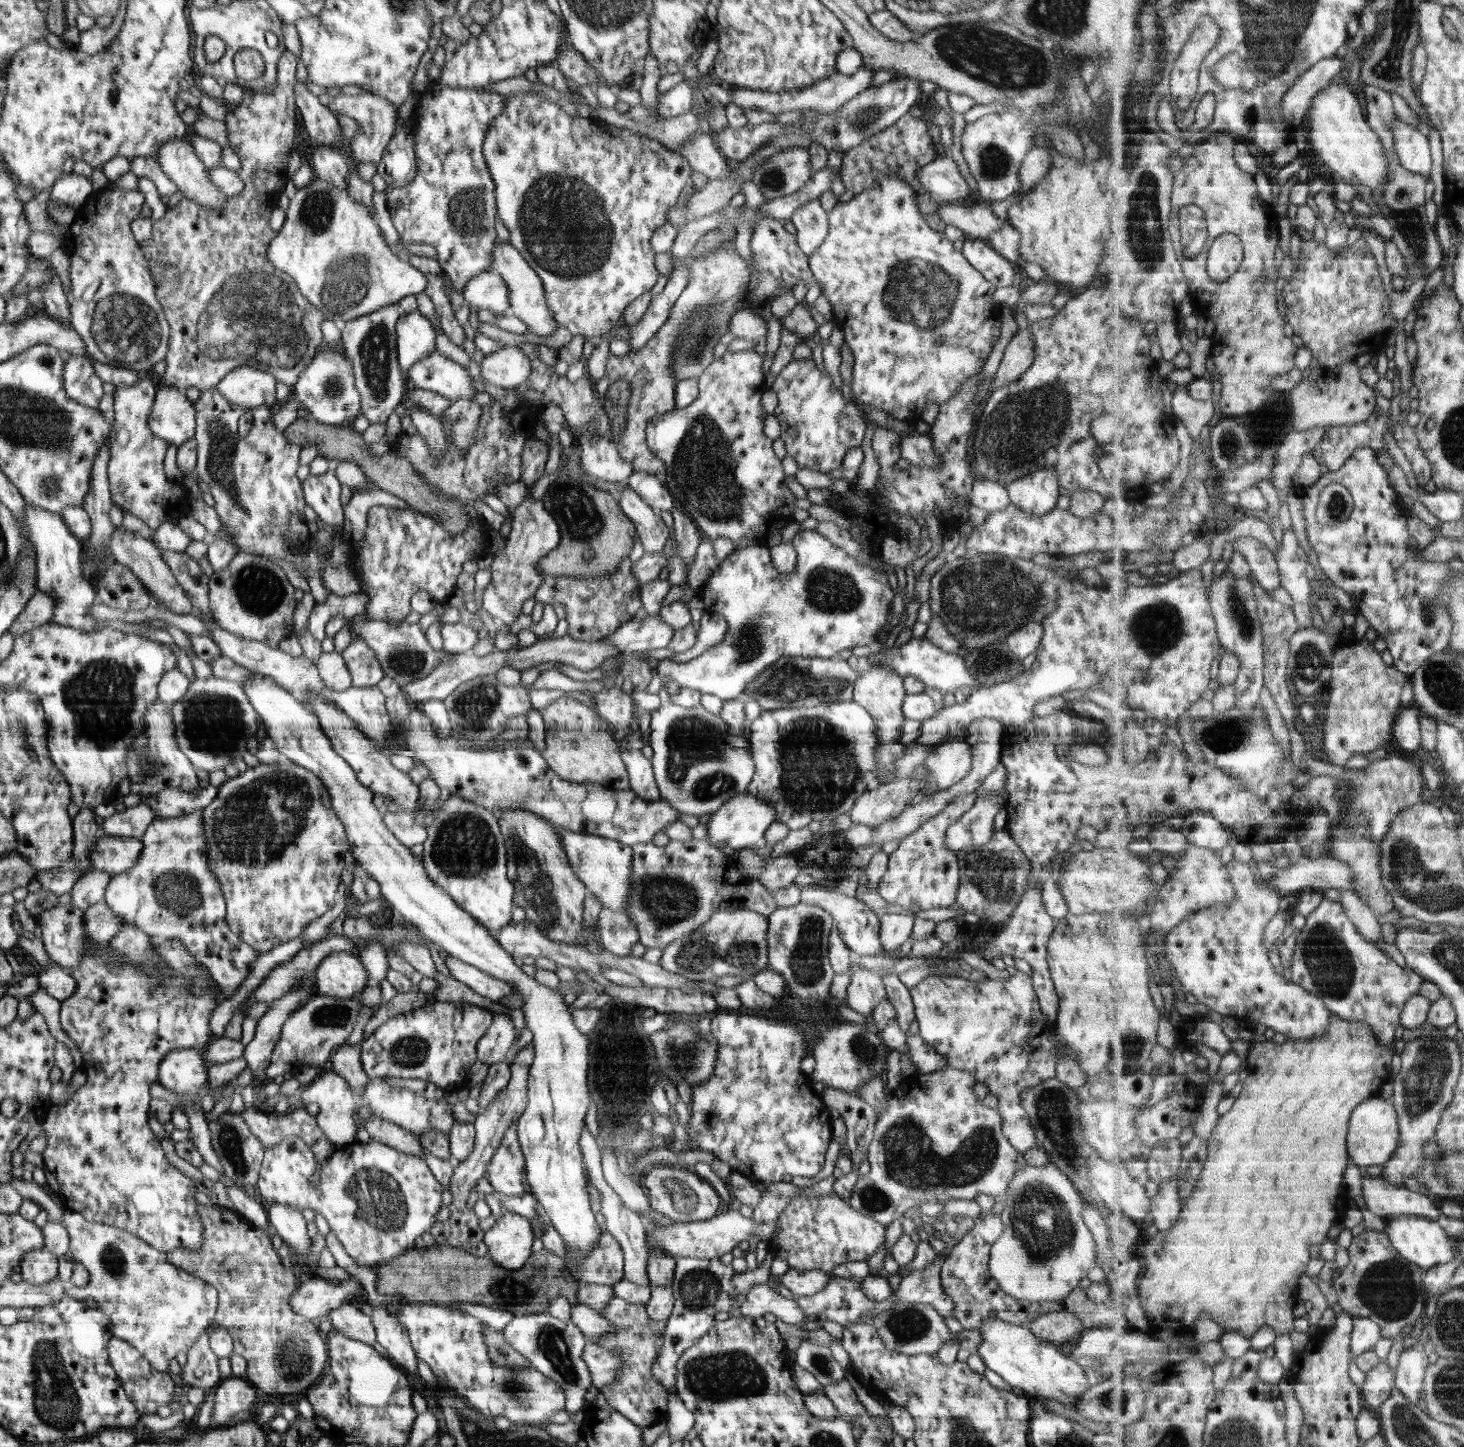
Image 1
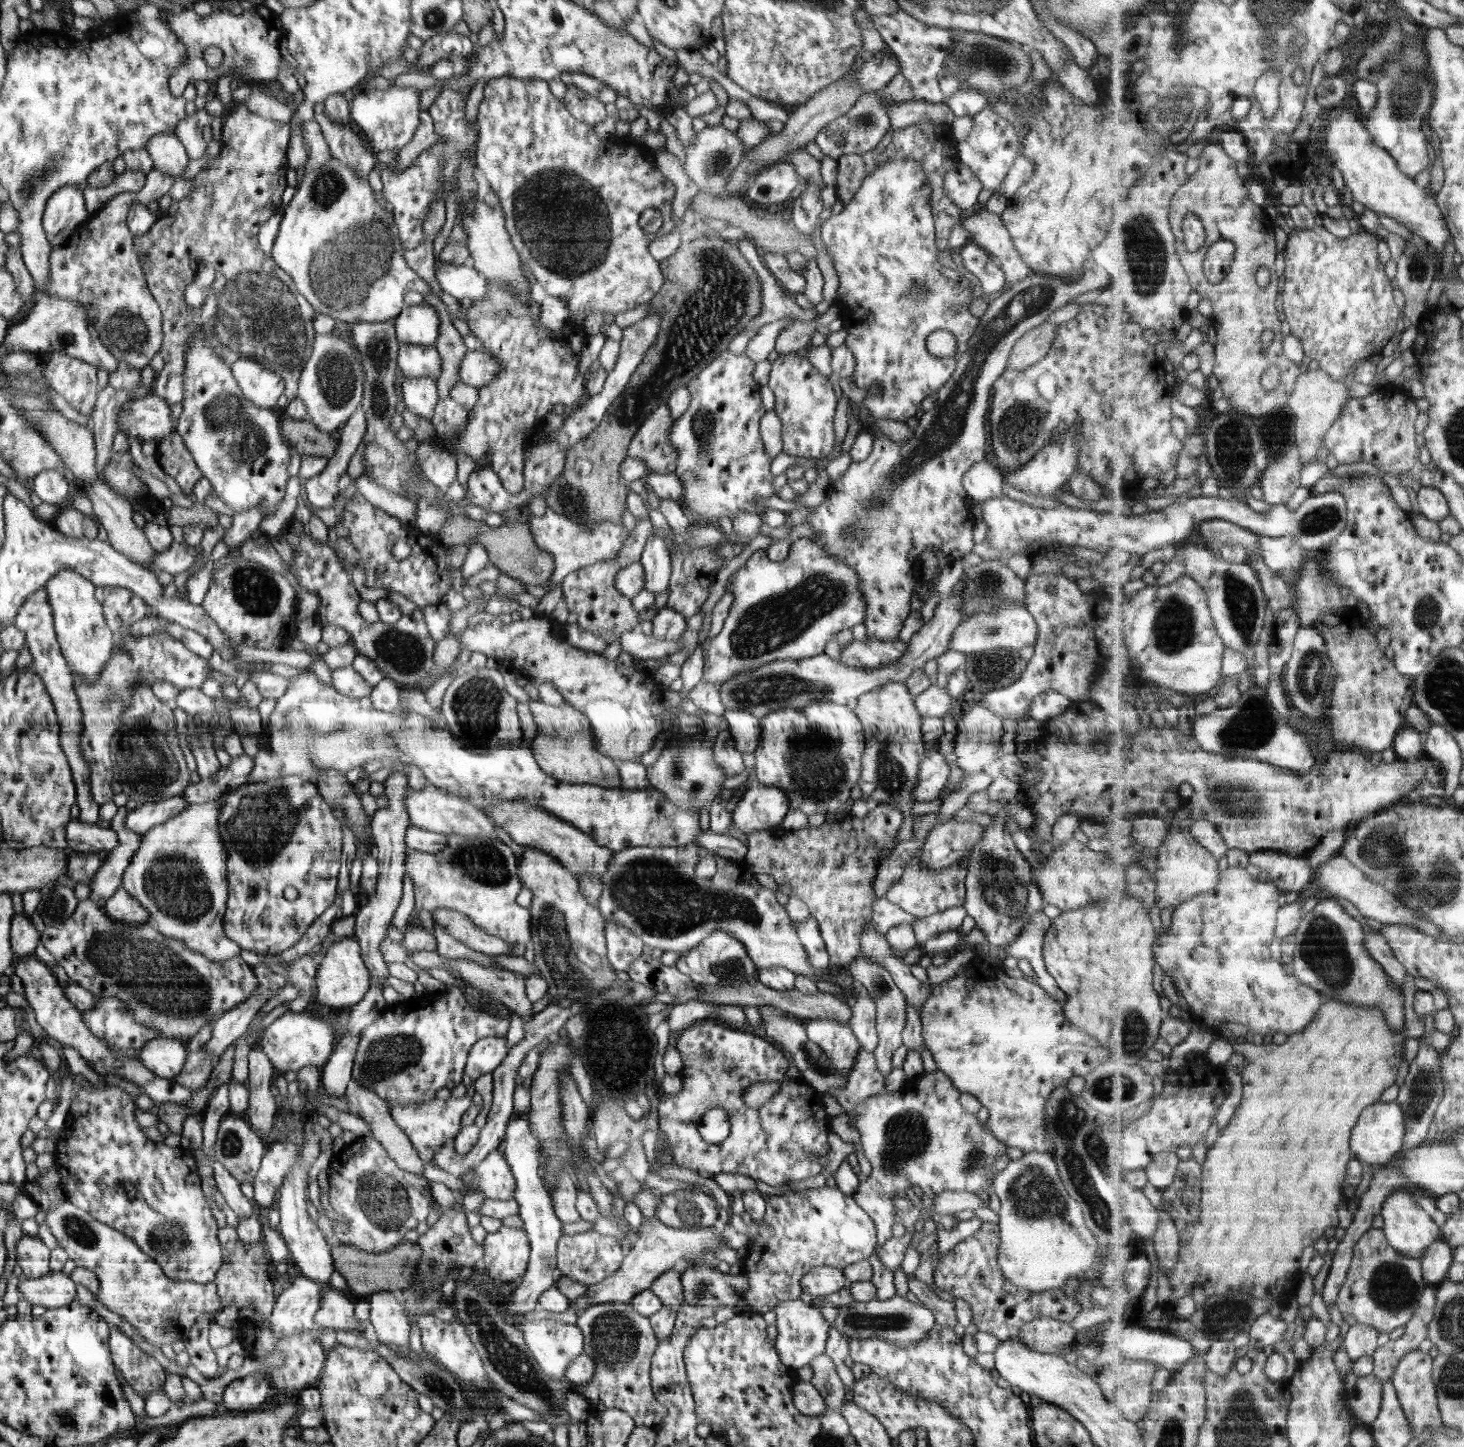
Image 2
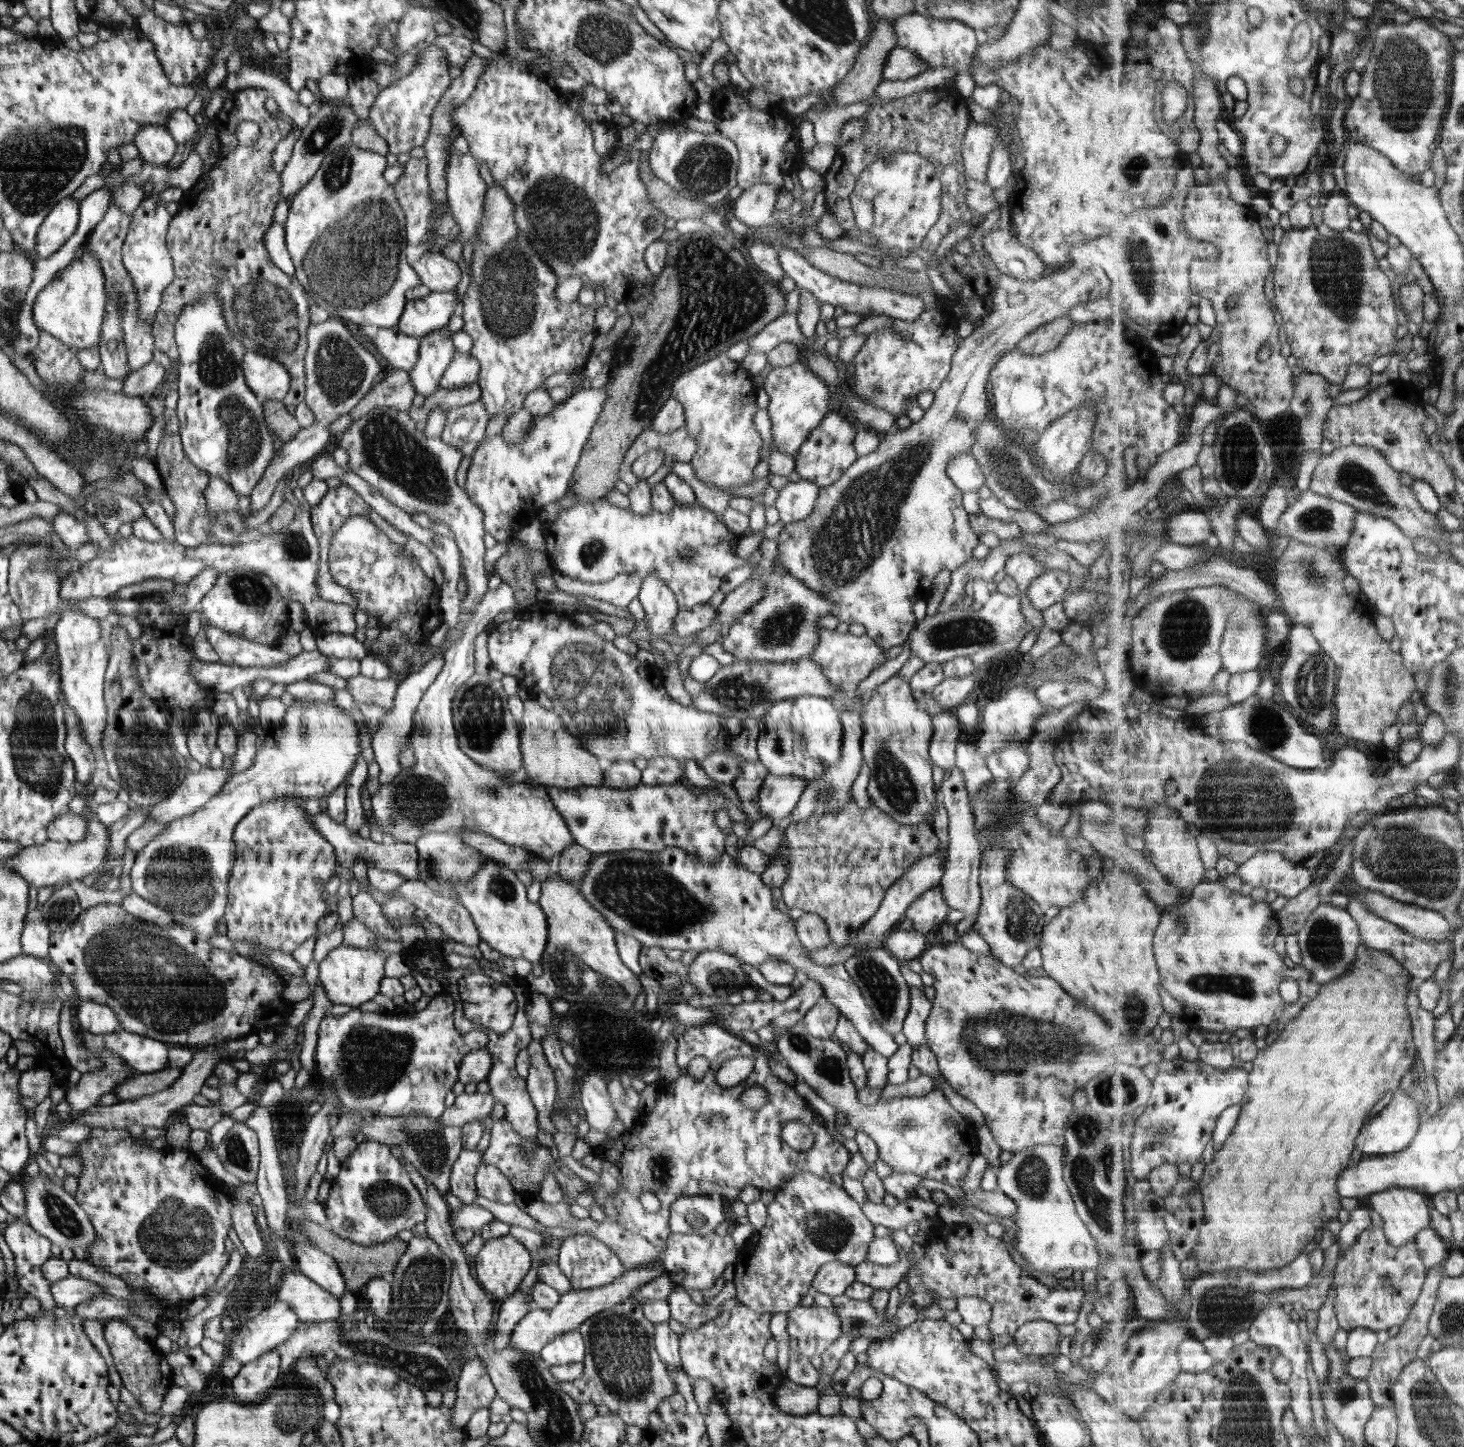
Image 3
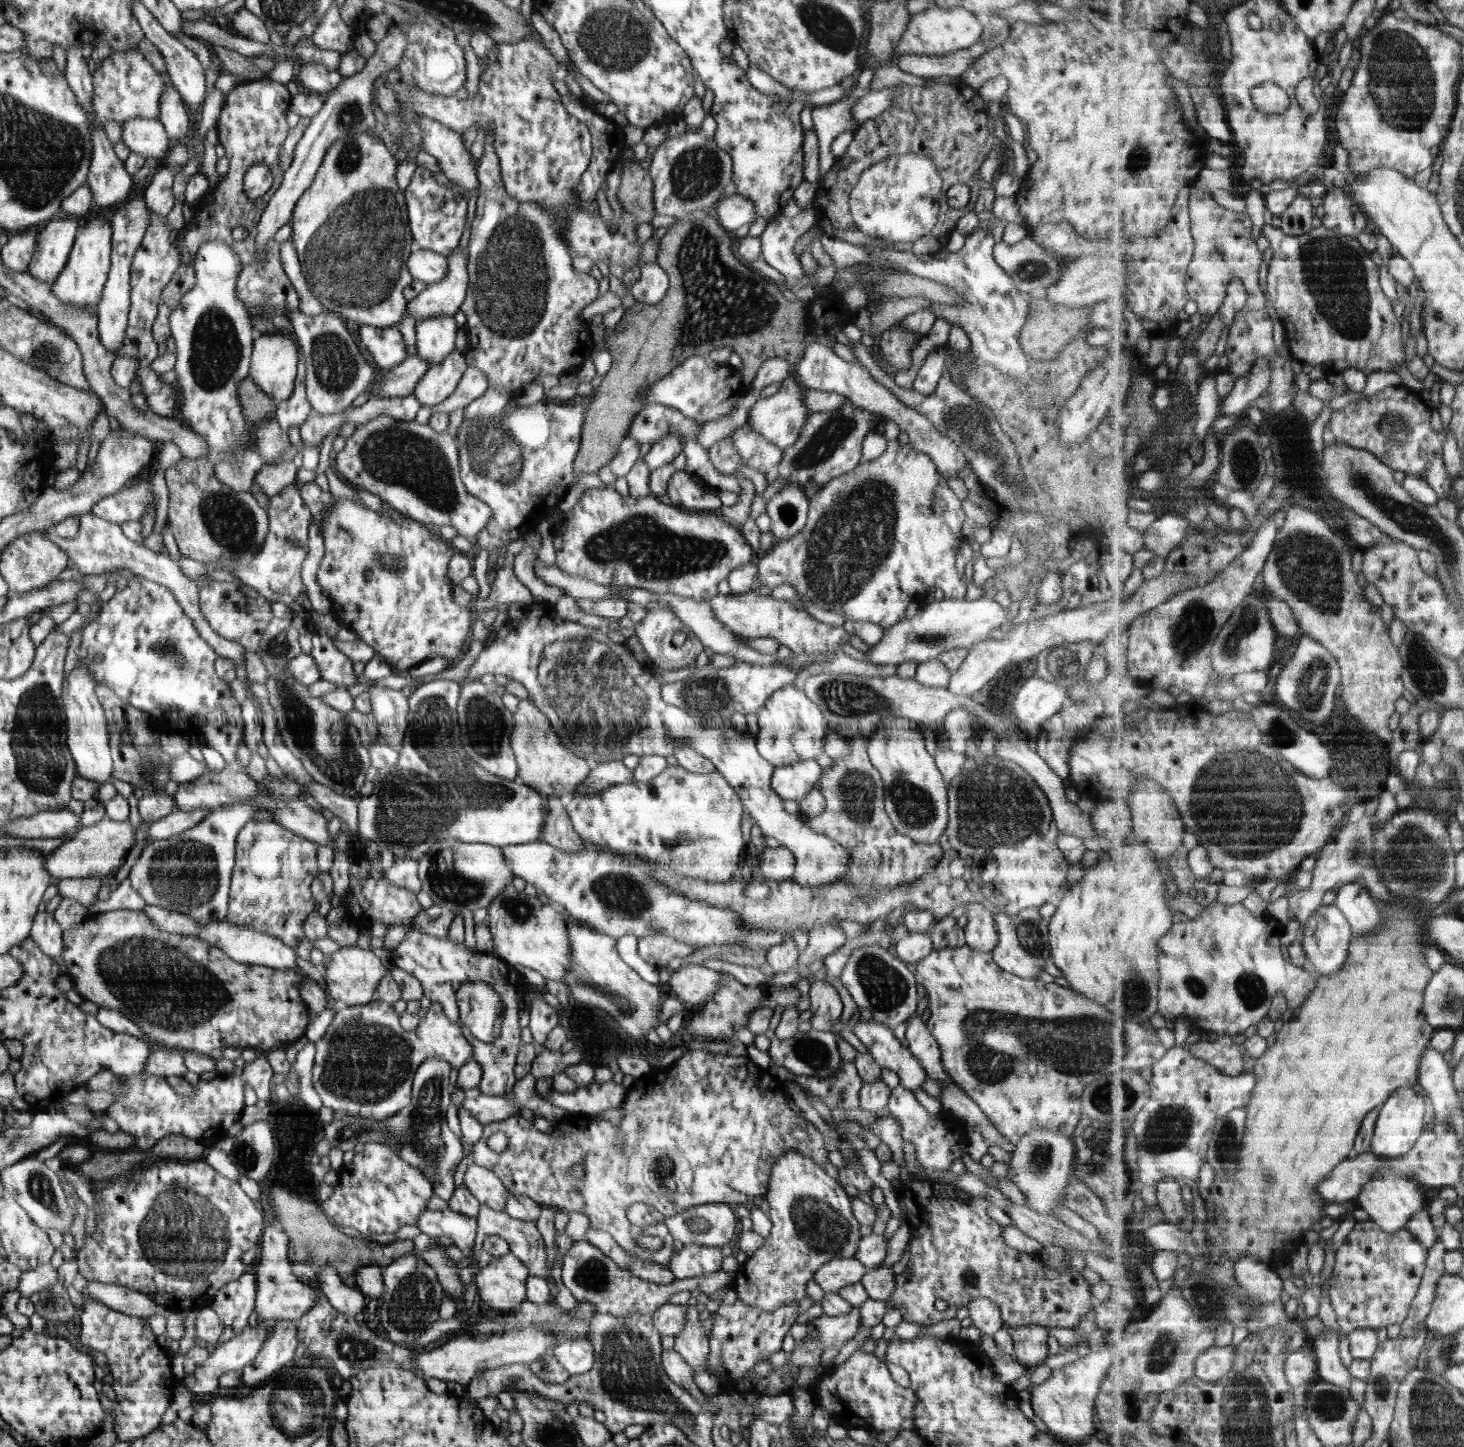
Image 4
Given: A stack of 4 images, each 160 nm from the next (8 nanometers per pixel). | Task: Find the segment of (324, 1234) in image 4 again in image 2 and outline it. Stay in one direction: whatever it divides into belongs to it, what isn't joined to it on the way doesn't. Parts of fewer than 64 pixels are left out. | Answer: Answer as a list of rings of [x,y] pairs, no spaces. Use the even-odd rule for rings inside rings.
[[[336,1241],[332,1245],[331,1255],[335,1270],[347,1280],[348,1290],[364,1297],[376,1292],[393,1292],[396,1289],[408,1288],[417,1278],[417,1264],[419,1264],[422,1251],[418,1243],[408,1241],[395,1246],[392,1250],[378,1253],[364,1252]]]

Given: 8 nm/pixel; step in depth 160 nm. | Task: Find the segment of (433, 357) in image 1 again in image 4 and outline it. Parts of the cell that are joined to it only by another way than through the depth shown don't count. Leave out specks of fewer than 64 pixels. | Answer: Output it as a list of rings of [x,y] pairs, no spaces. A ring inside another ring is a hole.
[[[399,323],[386,328],[360,325],[360,340],[378,369],[391,369],[407,359],[407,344]]]

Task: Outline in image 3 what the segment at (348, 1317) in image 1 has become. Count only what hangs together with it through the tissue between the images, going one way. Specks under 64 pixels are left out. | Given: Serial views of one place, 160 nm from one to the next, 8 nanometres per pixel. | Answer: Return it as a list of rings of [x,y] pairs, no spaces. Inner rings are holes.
[[[286,1273],[280,1278],[271,1300],[290,1303],[301,1322],[326,1322],[336,1320],[342,1315],[340,1300],[316,1283],[310,1282],[309,1278],[302,1273]]]

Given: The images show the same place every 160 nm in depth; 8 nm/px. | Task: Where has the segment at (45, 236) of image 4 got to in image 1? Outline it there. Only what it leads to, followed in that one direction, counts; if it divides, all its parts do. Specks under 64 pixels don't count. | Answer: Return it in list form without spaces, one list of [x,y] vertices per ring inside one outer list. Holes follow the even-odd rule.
[[[72,172],[58,178],[51,188],[50,199],[78,211],[93,194],[91,179]]]

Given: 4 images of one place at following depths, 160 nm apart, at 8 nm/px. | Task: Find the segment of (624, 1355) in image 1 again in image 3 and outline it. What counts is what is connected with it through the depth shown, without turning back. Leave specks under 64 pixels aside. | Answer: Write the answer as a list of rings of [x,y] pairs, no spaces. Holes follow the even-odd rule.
[[[630,1299],[612,1305],[606,1310],[602,1309],[602,1312],[587,1318],[578,1329],[585,1345],[585,1368],[582,1371],[582,1377],[570,1383],[560,1383],[562,1392],[568,1394],[572,1400],[580,1402],[580,1405],[593,1404],[594,1407],[606,1405],[610,1413],[616,1414],[627,1426],[638,1426],[646,1430],[654,1410],[676,1394],[676,1385],[654,1348],[654,1323],[645,1317],[641,1303]]]

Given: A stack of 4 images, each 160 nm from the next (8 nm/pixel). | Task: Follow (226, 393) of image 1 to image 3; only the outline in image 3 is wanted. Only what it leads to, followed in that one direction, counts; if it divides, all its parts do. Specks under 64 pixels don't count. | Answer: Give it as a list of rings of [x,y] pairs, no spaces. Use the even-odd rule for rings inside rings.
[[[250,350],[242,366],[250,391],[257,394],[260,401],[283,401],[290,391],[290,373],[277,360]]]

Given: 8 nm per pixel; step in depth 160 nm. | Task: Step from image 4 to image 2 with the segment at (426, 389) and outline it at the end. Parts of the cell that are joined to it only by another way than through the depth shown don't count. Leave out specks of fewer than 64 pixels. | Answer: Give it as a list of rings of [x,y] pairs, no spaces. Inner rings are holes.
[[[468,351],[461,362],[460,383],[482,389],[490,385],[503,366],[499,358],[490,356],[486,351]]]

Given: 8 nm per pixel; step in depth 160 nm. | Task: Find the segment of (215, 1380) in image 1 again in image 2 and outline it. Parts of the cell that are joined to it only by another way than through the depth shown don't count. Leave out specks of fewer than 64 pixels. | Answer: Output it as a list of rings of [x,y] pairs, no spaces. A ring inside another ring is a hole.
[[[212,1314],[199,1316],[184,1339],[185,1350],[190,1355],[190,1365],[198,1369],[206,1379],[216,1379],[221,1373],[216,1354],[209,1344],[209,1326],[212,1321]]]

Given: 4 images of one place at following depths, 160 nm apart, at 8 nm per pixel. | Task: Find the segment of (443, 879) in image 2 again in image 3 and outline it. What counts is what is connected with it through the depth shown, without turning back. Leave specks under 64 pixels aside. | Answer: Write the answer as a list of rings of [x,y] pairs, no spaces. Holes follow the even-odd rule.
[[[327,812],[311,815],[309,818],[313,825],[326,837],[328,842],[332,843],[337,860],[341,862],[355,862],[363,858],[364,861],[373,867],[392,871],[406,879],[416,880],[418,877],[418,854],[415,844],[406,844],[405,842],[391,842],[389,840],[378,843],[369,838],[363,838],[359,834],[355,835],[353,831],[346,828],[344,823],[336,822]],[[482,859],[484,867],[466,886],[460,886],[458,901],[468,910],[476,926],[480,939],[501,956],[529,960],[540,965],[540,959],[548,942],[548,919],[540,904],[527,898],[527,887],[517,878],[515,872],[506,866],[500,866],[494,859]]]

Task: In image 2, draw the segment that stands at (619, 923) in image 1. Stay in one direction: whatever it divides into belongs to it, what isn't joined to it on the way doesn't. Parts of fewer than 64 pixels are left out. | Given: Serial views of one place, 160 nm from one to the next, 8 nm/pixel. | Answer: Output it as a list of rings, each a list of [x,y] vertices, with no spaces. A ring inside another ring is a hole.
[[[606,922],[604,935],[606,935],[607,959],[615,971],[628,970],[643,953],[643,941],[632,930],[616,922]]]

